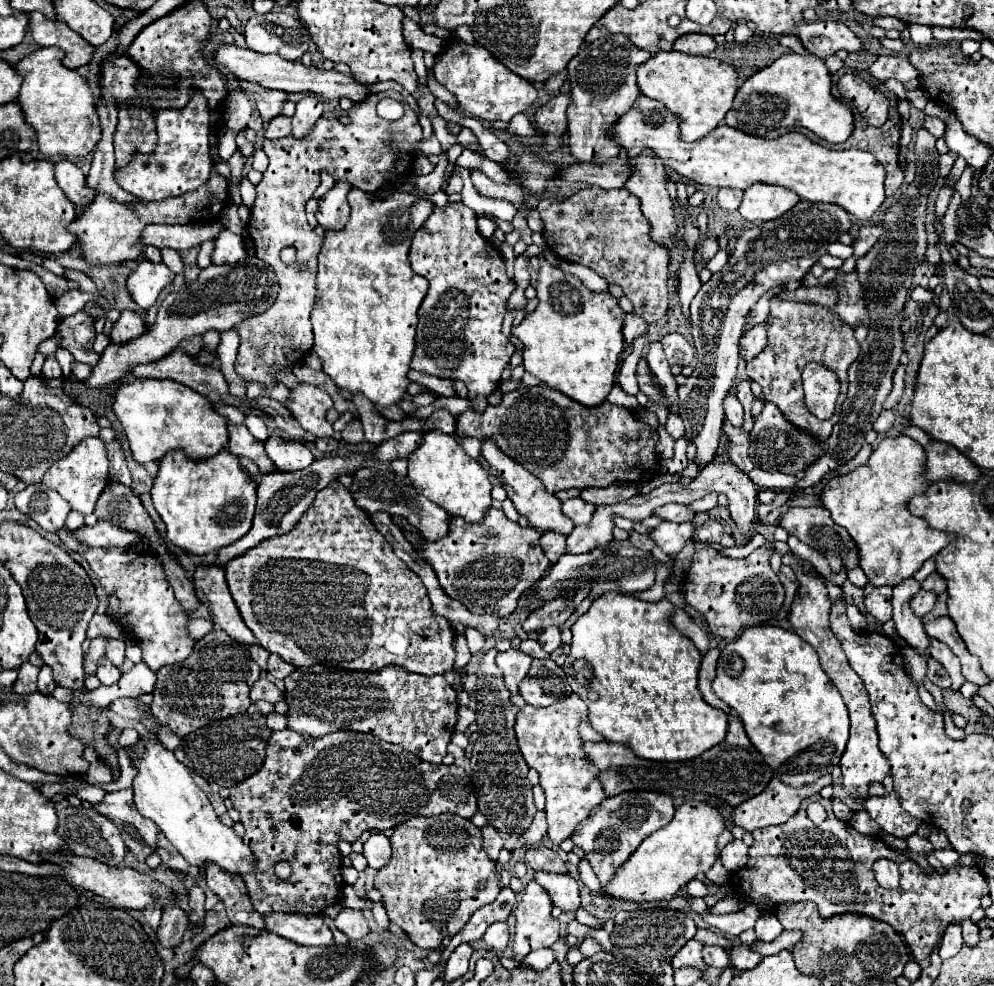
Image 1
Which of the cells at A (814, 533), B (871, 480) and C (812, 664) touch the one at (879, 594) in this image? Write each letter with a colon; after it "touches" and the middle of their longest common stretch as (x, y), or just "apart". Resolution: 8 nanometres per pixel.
A: apart
B: touches (884, 585)
C: apart

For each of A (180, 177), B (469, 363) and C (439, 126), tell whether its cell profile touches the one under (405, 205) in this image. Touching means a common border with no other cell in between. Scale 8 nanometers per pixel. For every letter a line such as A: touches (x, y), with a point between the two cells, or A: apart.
A: apart
B: touches (424, 278)
C: apart

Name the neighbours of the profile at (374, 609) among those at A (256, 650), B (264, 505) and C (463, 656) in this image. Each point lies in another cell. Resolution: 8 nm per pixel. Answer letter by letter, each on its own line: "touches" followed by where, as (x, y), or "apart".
A: touches (263, 647)
B: touches (285, 532)
C: touches (454, 650)

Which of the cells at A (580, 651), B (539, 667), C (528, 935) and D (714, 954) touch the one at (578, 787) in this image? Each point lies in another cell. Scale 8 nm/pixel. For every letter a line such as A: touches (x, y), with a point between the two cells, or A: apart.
A: touches (584, 702)
B: touches (548, 705)
C: apart
D: apart

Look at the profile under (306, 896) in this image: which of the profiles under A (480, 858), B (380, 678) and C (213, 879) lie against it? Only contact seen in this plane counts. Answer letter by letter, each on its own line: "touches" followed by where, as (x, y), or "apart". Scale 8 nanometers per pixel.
A: touches (433, 815)
B: touches (370, 734)
C: touches (249, 896)

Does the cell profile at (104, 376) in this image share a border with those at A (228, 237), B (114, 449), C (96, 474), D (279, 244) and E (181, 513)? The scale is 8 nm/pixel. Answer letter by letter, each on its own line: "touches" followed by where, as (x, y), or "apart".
A: touches (229, 263)
B: apart
C: apart
D: touches (268, 307)
E: apart

